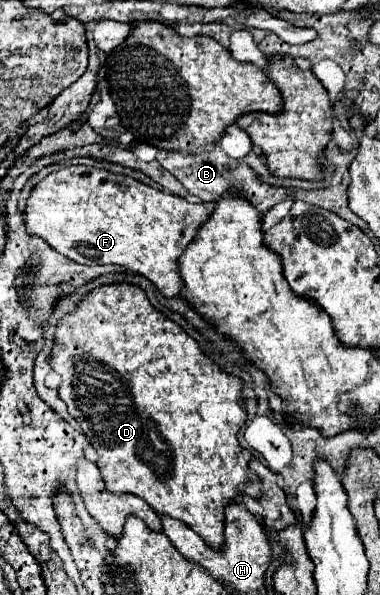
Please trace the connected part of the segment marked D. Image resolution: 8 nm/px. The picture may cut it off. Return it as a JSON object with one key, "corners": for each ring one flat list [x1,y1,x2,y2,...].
{"corners":[[112,283,112,285,100,285,86,293,82,301,76,305,72,313,68,313,64,319,58,321,56,333,54,333,54,345,48,357,48,363,52,371,56,371,62,377,62,383,58,387,58,397,68,405,68,413,82,425,82,433,90,439,94,449,98,451,98,469,102,473,102,479,110,493,134,493,142,497,156,513,170,515,174,519,184,521,190,525,210,547,222,545,222,531,224,531,224,507,232,503,244,489,244,481,248,479,248,461,244,459,242,447,238,443,238,431,246,423,246,401,242,397,244,381,236,375,226,373,218,363,214,363,208,355,202,353,198,341,188,335,178,323,164,317,158,309,154,309,144,293,142,287,132,283]]}

